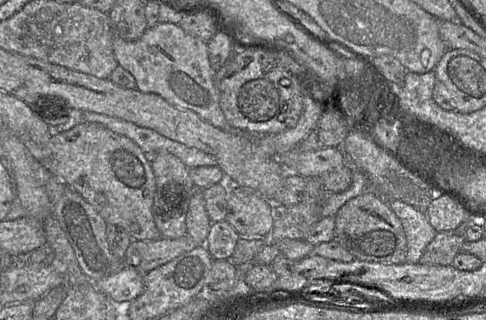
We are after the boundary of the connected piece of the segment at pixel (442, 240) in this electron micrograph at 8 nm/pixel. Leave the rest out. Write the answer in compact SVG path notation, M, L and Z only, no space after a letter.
M467 220L455 230L437 232L426 246L419 263L451 265L455 256L461 252L466 226Z

